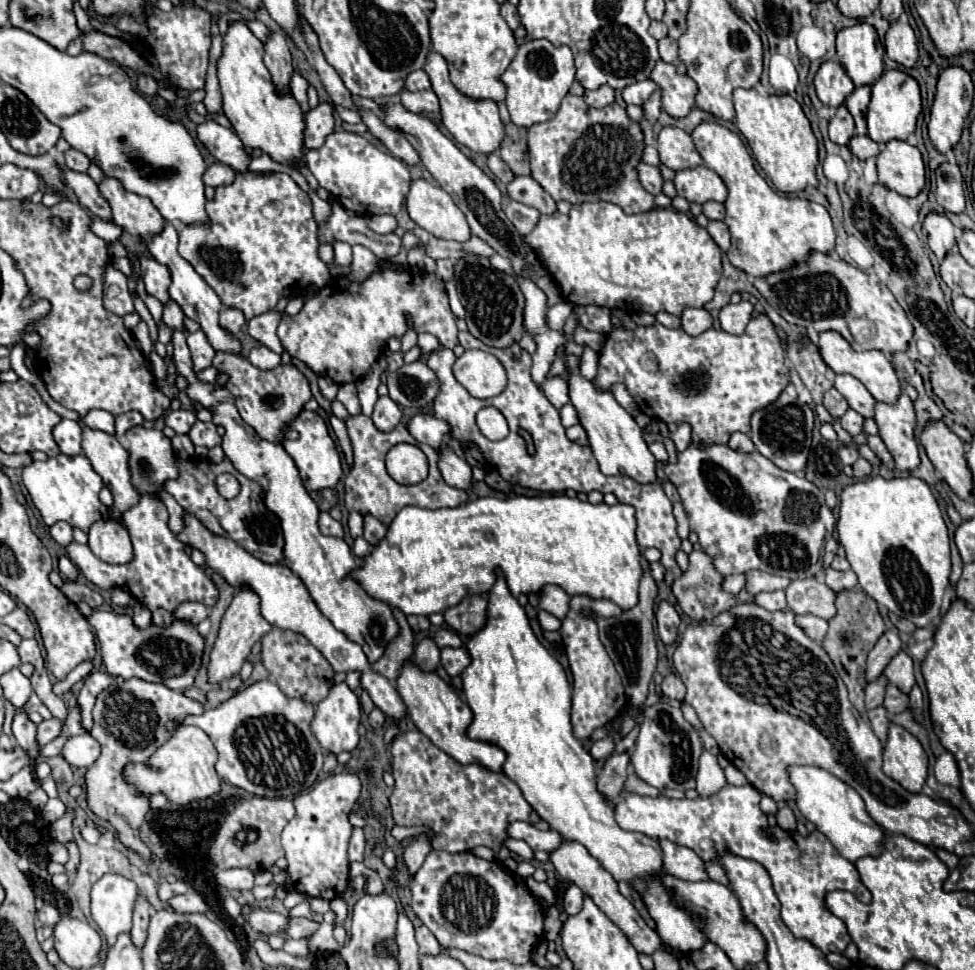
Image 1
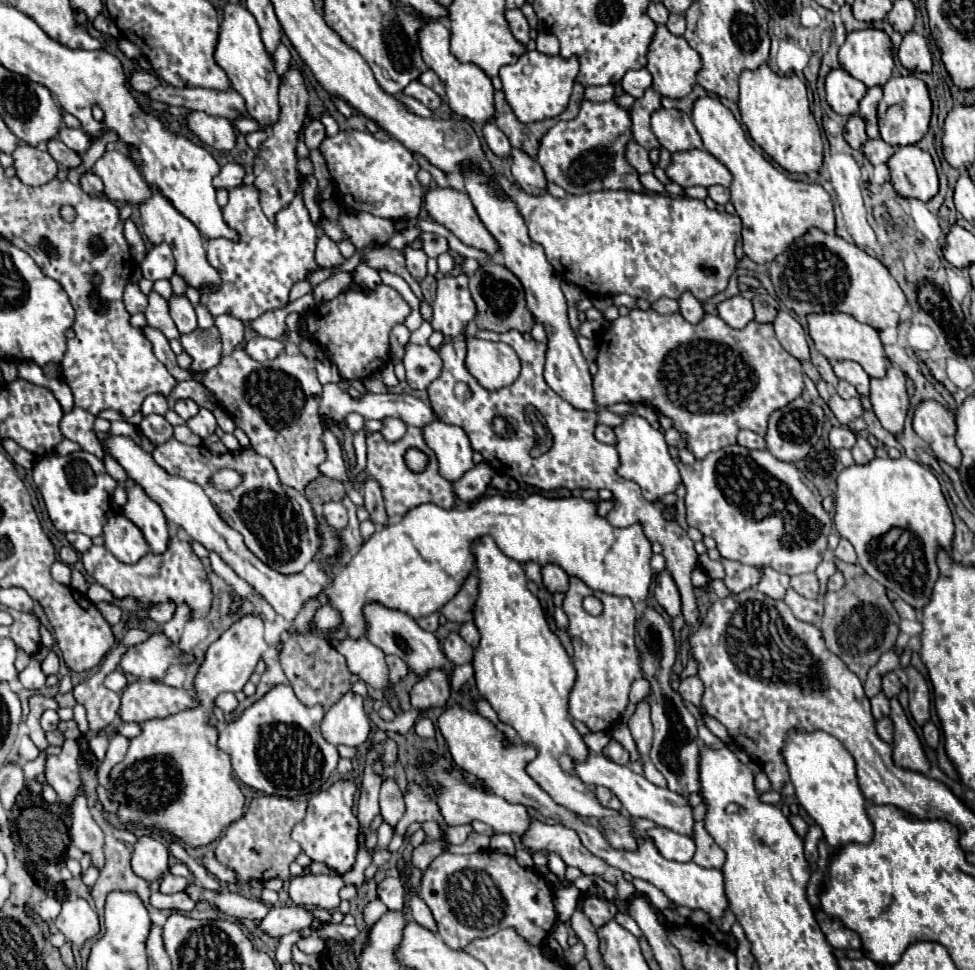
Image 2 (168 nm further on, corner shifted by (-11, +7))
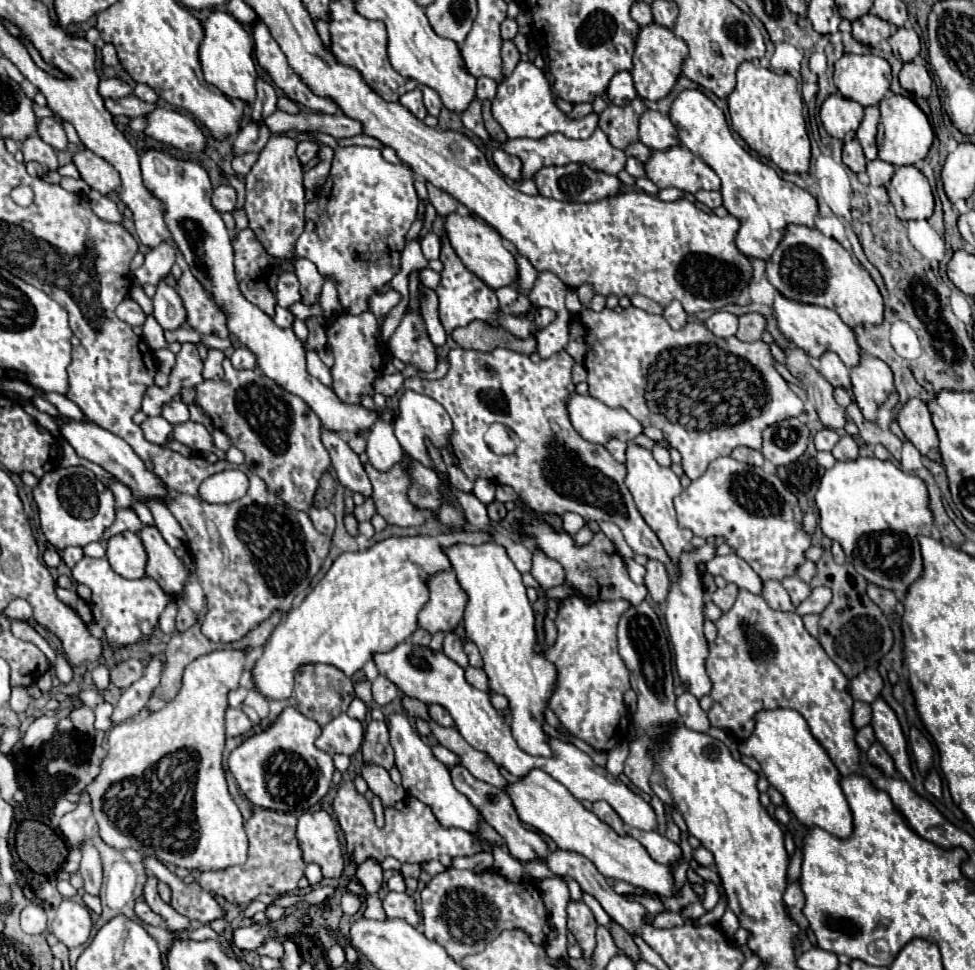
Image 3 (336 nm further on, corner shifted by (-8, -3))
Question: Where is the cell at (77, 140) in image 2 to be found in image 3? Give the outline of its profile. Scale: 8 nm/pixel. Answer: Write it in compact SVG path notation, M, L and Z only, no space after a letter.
M53 117L39 119L37 135L39 135L45 143L49 143L53 149L57 149L57 151L65 151L67 145L69 145L69 139L67 139L65 129L63 129Z

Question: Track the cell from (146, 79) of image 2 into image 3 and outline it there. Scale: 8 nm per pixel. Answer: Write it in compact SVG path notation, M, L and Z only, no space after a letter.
M105 79L99 83L99 93L101 97L113 97L113 99L121 99L121 97L127 97L127 95L133 95L133 87L127 85L125 81L121 79Z

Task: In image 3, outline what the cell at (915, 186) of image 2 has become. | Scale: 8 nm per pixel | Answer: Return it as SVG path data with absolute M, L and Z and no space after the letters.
M915 165L897 167L895 175L887 183L887 191L889 191L889 199L891 199L899 219L929 219L931 217L933 207L935 207L931 185L929 185L927 177Z

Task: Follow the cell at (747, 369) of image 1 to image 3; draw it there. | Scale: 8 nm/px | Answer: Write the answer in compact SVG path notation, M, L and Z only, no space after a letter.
M583 307L575 319L579 319L587 331L585 369L589 373L589 395L607 407L627 409L643 427L659 427L665 441L681 453L681 467L691 481L699 479L713 459L731 455L739 445L761 449L761 433L765 427L799 417L805 411L803 401L775 369L771 349L765 341L745 343L737 337L717 339L701 321L687 323L675 331L665 323L665 317L645 313L637 307L623 309L623 313L615 313L607 307L595 313Z

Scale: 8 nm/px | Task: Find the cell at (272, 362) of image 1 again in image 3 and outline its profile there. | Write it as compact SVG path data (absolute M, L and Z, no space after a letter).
M237 347L231 355L231 363L235 369L255 369L257 355L253 355L253 351L249 351L247 347Z

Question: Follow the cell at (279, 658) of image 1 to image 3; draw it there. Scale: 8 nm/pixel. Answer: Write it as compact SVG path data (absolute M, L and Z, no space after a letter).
M307 663L295 675L293 695L297 699L297 709L305 717L317 721L319 725L325 725L339 713L347 711L347 707L353 699L353 683L343 671L337 671L337 667L329 667L327 663Z

